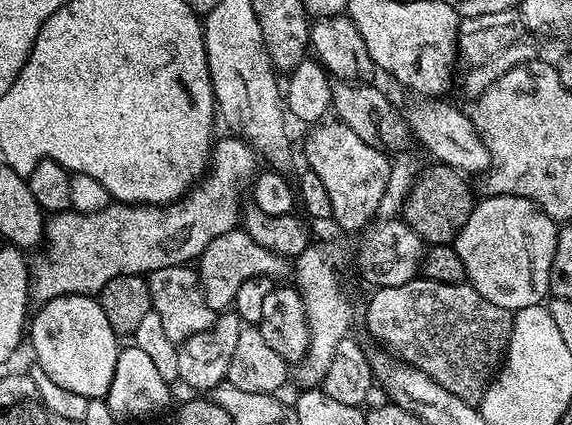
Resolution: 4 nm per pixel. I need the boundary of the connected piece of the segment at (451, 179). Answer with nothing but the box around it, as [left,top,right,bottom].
[400,163,476,246]

